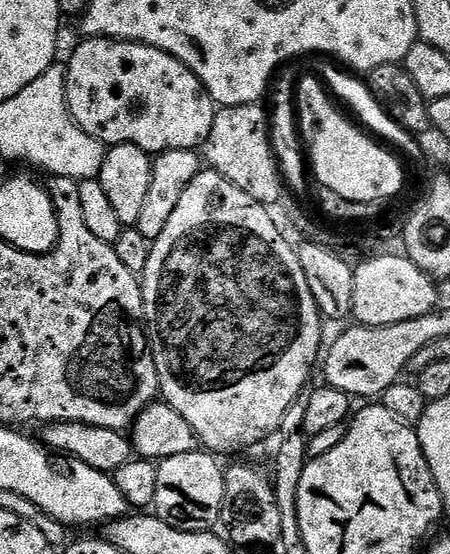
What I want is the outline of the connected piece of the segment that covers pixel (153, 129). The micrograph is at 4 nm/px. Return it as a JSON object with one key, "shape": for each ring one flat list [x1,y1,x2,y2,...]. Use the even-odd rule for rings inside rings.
{"shape":[[85,37,84,43,77,48,72,54,72,59,66,62,68,71,68,87,66,88,66,96,68,97,68,107,72,113,72,119,78,123,81,130,85,130,90,136,94,136,98,141,104,143,105,147,117,146,118,144,134,144,138,148,145,150,147,154,158,155,165,154,167,150,196,150,203,147,210,136,210,128,214,128,214,120,216,119,217,104,210,96,210,92,206,92,206,88,202,84,202,80,198,80,198,76,194,76,194,72,190,72,190,68,186,64,182,64,174,56,170,56,166,52,162,52,153,46,147,46,141,42,123,42,117,38,90,38]]}

